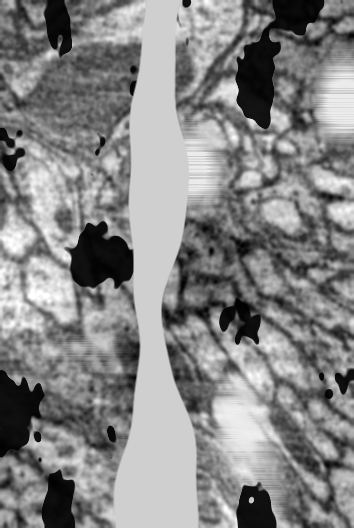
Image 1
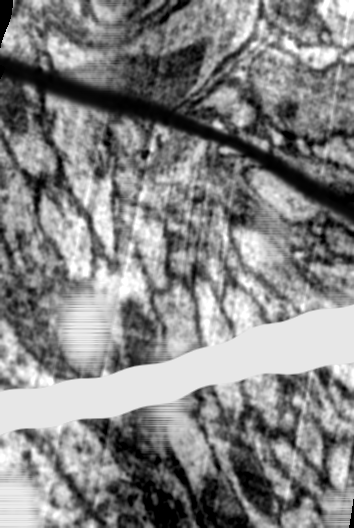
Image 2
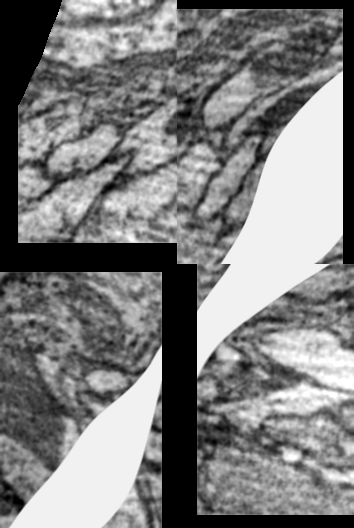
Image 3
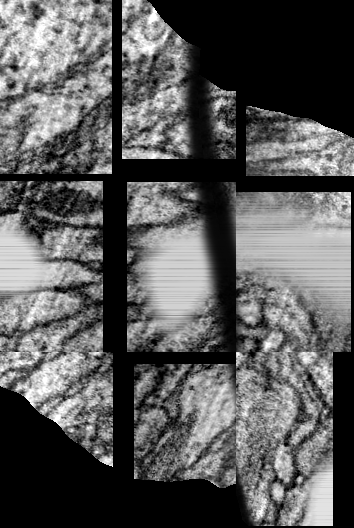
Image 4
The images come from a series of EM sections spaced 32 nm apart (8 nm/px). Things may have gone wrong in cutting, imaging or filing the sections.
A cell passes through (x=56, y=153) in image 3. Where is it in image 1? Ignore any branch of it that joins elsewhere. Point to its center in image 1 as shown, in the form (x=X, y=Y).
(x=51, y=287)

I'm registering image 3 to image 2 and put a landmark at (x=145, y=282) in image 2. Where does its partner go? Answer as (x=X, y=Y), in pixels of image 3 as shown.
(x=163, y=163)

